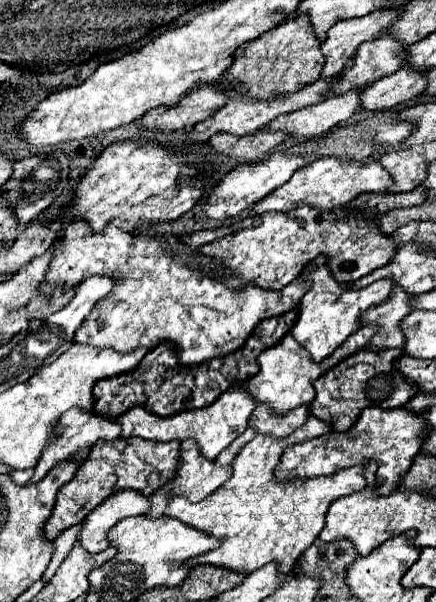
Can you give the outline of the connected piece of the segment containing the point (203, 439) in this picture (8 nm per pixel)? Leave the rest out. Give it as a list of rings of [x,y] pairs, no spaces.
[[[236,384],[234,388],[224,392],[214,404],[210,404],[202,410],[186,410],[182,414],[168,416],[168,418],[160,418],[152,412],[146,412],[140,406],[134,406],[128,412],[124,412],[122,416],[118,416],[118,424],[122,424],[120,438],[138,436],[138,438],[148,438],[148,440],[158,440],[158,442],[170,442],[170,440],[182,442],[182,440],[190,438],[198,444],[198,448],[206,460],[214,460],[234,438],[238,438],[246,430],[248,418],[250,418],[254,406],[256,406],[256,402],[246,392],[244,384]]]

